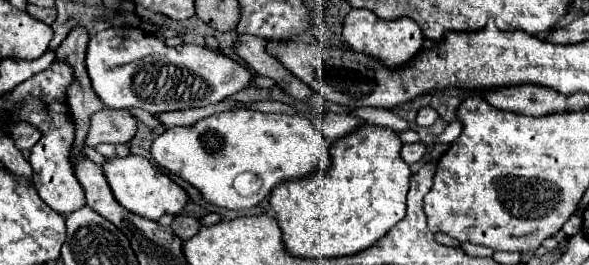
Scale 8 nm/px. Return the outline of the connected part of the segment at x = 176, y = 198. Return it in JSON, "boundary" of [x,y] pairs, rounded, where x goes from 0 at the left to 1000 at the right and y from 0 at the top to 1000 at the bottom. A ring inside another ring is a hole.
{"boundary":[[[216,585],[212,600],[185,600],[175,630],[178,668],[188,698],[188,721],[195,751],[222,804],[233,804],[239,819],[270,834],[277,811],[304,811],[314,774],[321,766],[321,736],[311,706],[304,706],[297,683],[290,683],[277,645],[270,645],[253,600],[236,585]]]}

